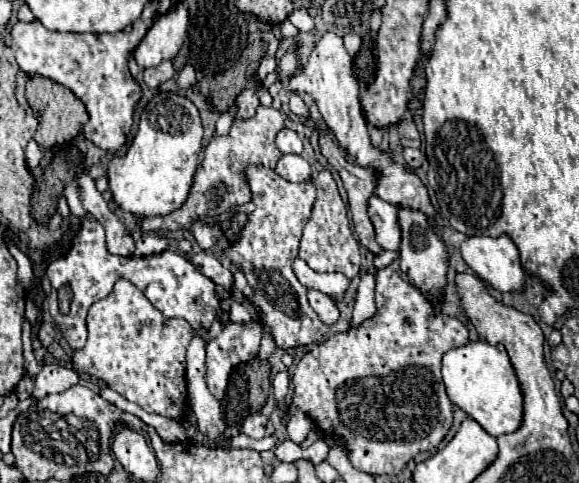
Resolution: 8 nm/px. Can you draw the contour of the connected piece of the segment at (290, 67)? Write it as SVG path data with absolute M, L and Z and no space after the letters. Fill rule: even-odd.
M294 42L288 52L282 56L282 60L278 62L276 70L270 72L266 78L260 80L260 86L262 88L268 88L270 84L274 84L276 80L282 80L282 78L292 78L294 74L298 74L298 54L296 54L296 48L298 48L298 42Z

